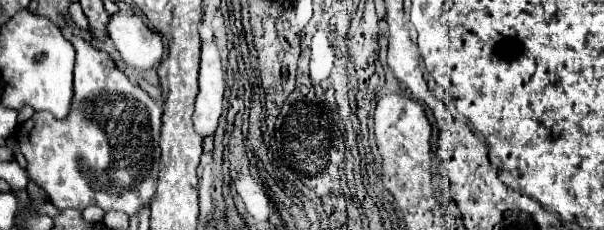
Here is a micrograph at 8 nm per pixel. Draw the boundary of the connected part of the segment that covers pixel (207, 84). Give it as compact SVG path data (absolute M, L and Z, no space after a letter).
M203 43L199 63L199 93L195 99L195 113L193 113L193 127L201 137L211 137L217 129L217 121L223 111L223 93L225 93L223 79L225 71L221 67L215 43Z

